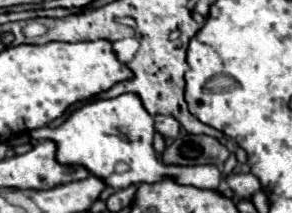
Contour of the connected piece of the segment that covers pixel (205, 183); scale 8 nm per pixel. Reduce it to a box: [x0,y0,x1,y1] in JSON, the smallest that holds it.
[29,93,221,189]

